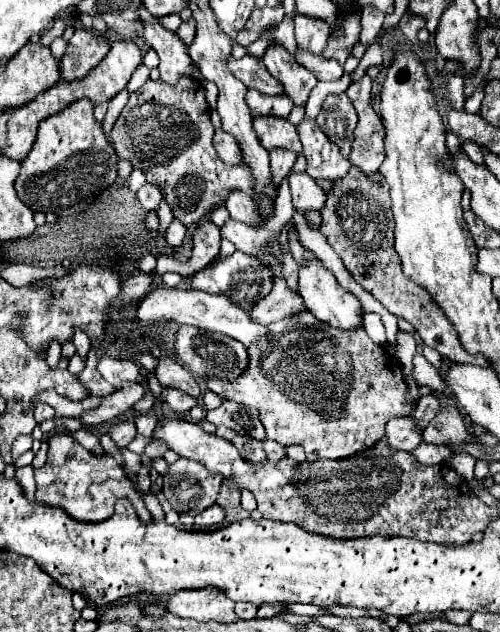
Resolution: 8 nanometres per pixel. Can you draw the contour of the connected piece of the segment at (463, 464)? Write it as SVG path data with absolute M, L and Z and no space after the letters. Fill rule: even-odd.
M455 453L455 455L451 455L451 459L447 463L451 463L451 467L455 467L455 471L459 471L459 475L463 475L463 479L467 479L467 481L473 479L473 467L475 467L473 455Z

